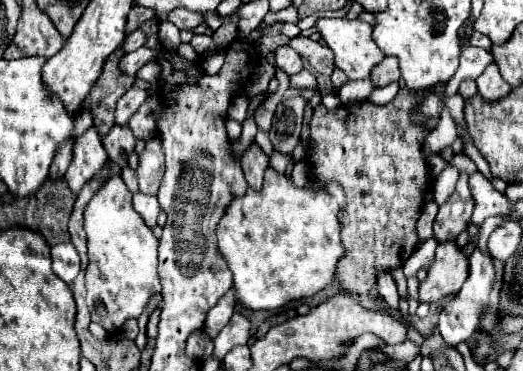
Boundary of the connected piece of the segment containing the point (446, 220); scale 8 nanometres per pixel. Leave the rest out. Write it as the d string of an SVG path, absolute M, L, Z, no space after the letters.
M462 172L456 192L450 196L450 200L446 204L440 206L440 212L434 222L434 236L440 242L454 240L460 232L464 232L468 228L472 210L474 210L474 198L468 188L468 174Z

